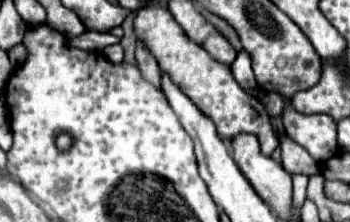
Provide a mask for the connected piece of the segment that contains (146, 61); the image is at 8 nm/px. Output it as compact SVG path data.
M139 42L137 44L137 68L141 70L141 76L151 82L153 86L157 86L161 90L161 70L157 60L147 52L147 48Z

